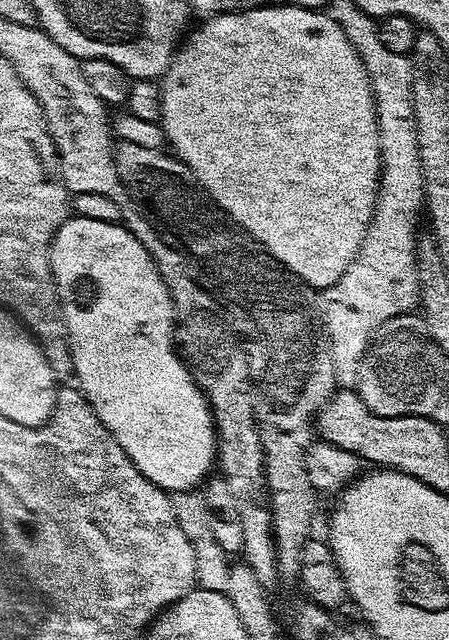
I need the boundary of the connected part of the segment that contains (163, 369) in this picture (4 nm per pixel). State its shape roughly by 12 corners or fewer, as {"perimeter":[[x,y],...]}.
{"perimeter":[[119,223],[51,242],[74,382],[168,493],[217,459],[171,298]]}

